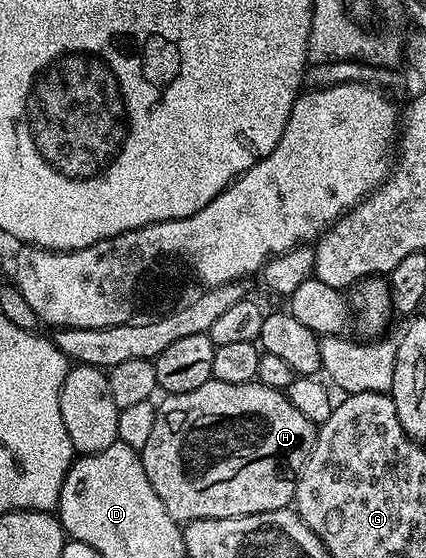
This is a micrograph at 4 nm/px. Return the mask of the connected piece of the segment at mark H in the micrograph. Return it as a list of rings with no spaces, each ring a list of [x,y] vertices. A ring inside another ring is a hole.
[[[212,378],[204,386],[196,386],[196,390],[161,398],[154,410],[156,422],[152,422],[152,435],[144,442],[140,455],[152,490],[156,490],[173,520],[236,518],[293,505],[298,476],[314,449],[316,425],[292,406],[285,392],[257,382],[233,384]]]

